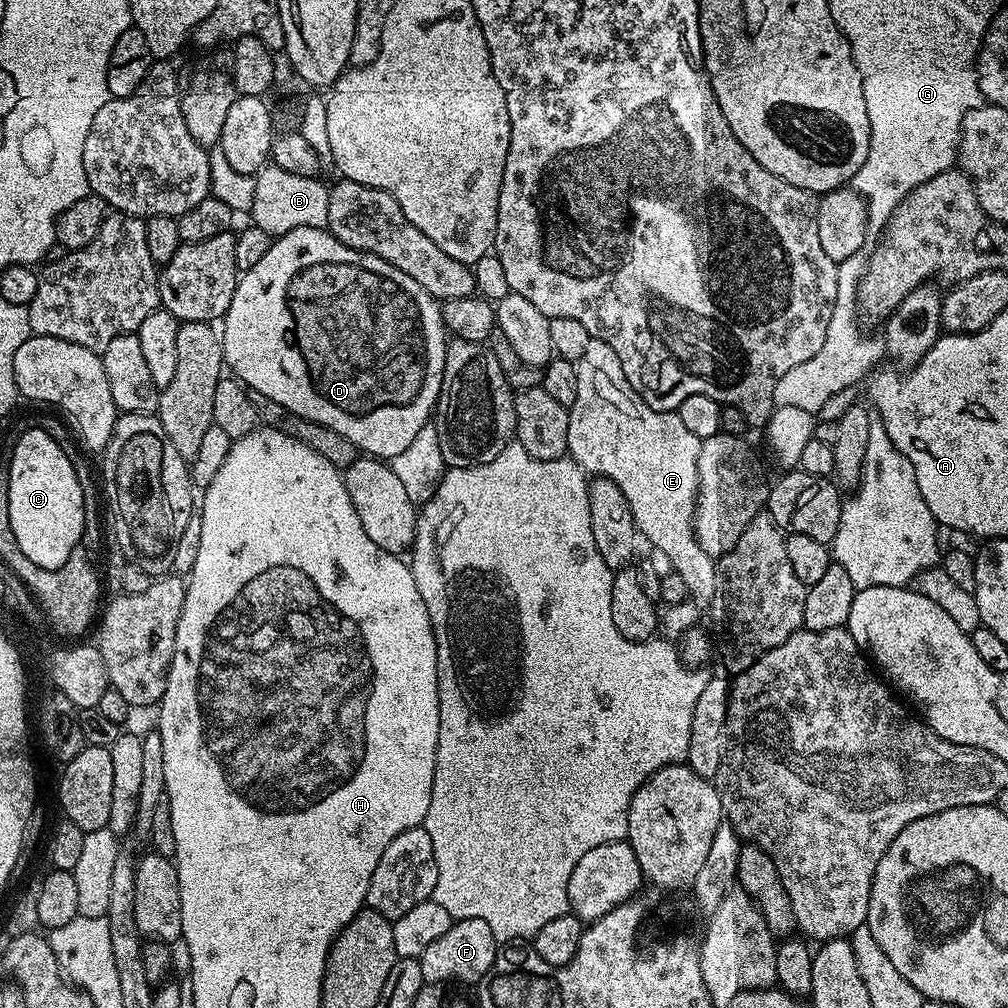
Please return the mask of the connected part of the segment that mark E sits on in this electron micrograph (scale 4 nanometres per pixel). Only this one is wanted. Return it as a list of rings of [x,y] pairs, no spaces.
[[[592,339],[590,346],[586,346],[586,351],[582,353],[582,358],[578,358],[574,363],[578,370],[578,398],[574,398],[574,406],[568,409],[567,455],[571,456],[584,469],[585,473],[591,474],[593,477],[606,476],[617,484],[619,490],[622,490],[622,494],[626,496],[626,501],[630,504],[630,511],[633,514],[633,522],[637,533],[641,537],[645,536],[652,548],[662,550],[670,558],[673,572],[682,574],[682,578],[686,582],[686,590],[691,599],[701,606],[711,605],[714,598],[714,586],[716,585],[716,560],[706,554],[705,550],[702,550],[698,544],[698,538],[695,537],[695,508],[699,478],[698,454],[700,453],[701,440],[694,434],[690,434],[690,430],[686,430],[686,425],[682,423],[682,418],[678,418],[675,412],[654,410],[638,395],[634,390],[634,386],[630,386],[626,373],[622,370],[622,362],[618,362],[618,354],[614,354],[614,350],[610,350],[610,346],[606,346],[606,342]]]

